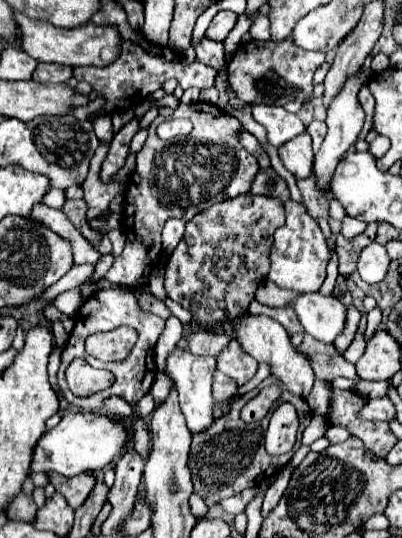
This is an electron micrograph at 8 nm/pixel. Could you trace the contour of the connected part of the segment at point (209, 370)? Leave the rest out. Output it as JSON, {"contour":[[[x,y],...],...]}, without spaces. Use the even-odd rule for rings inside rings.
{"contour":[[[175,349],[167,359],[165,371],[175,381],[175,387],[179,391],[181,411],[185,415],[187,429],[191,433],[203,433],[213,425],[215,415],[213,415],[213,397],[211,397],[211,375],[217,369],[215,365],[217,365],[215,357],[197,357],[197,355],[191,355],[187,349]]]}

